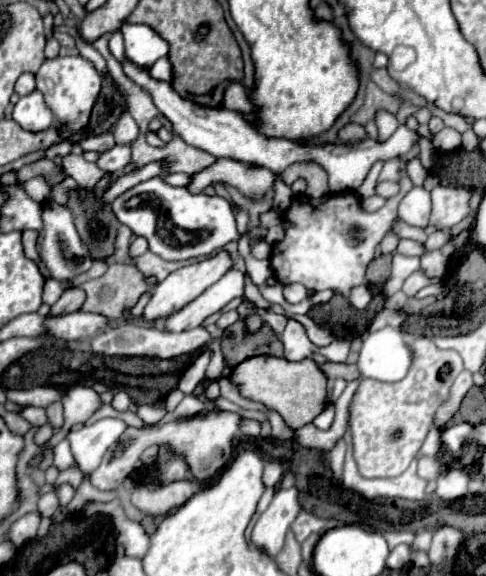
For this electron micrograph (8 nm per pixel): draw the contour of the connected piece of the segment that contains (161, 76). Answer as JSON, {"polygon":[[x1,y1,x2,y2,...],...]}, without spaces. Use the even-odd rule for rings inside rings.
{"polygon":[[158,59,150,67,150,77,156,81,170,81,172,79,172,65,168,63,168,59]]}

